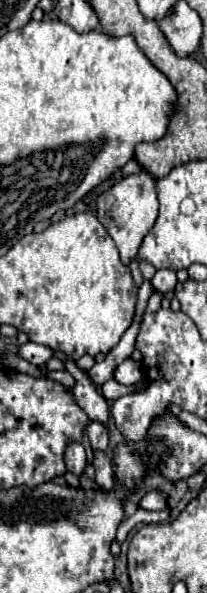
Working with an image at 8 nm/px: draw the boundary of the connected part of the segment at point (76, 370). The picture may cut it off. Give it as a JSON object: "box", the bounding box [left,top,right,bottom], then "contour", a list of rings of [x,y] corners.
{"box":[66,359,110,429],"contour":[[[66,359],[66,371],[76,379],[74,385],[74,399],[76,403],[86,411],[86,415],[90,419],[96,419],[98,423],[104,423],[104,427],[108,429],[108,419],[110,419],[110,411],[108,411],[108,401],[98,393],[98,389],[92,385],[90,377],[86,371],[82,371],[76,361]]]}

